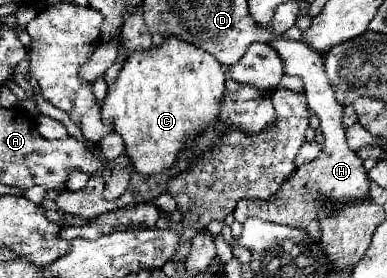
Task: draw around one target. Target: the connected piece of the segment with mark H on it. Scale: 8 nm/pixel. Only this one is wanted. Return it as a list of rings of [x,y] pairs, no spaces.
[[[274,37],[270,41],[270,45],[282,57],[286,73],[298,75],[304,81],[308,107],[320,119],[320,131],[322,131],[326,141],[324,141],[322,153],[314,161],[298,167],[294,171],[294,175],[286,183],[282,183],[282,187],[270,199],[266,199],[266,201],[260,201],[260,199],[258,201],[256,199],[238,201],[238,205],[234,209],[234,219],[244,223],[246,217],[260,217],[264,221],[272,221],[272,223],[280,223],[280,225],[288,225],[288,227],[298,227],[298,229],[306,231],[311,239],[319,241],[321,231],[318,211],[316,211],[318,198],[326,197],[340,204],[350,201],[358,203],[358,201],[370,199],[370,179],[368,179],[366,169],[362,165],[364,161],[346,143],[346,127],[342,127],[344,107],[336,101],[334,89],[328,83],[322,55],[304,41],[288,41],[284,37]]]

